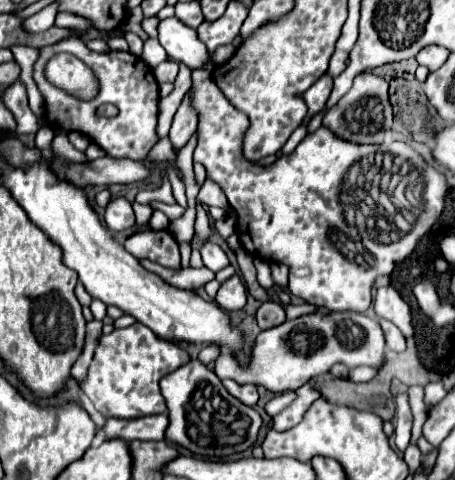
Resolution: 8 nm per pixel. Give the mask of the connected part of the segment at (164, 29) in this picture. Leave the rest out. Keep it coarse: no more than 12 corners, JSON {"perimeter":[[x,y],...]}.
{"perimeter":[[176,16],[160,22],[170,58],[192,70],[208,64],[196,30]]}

